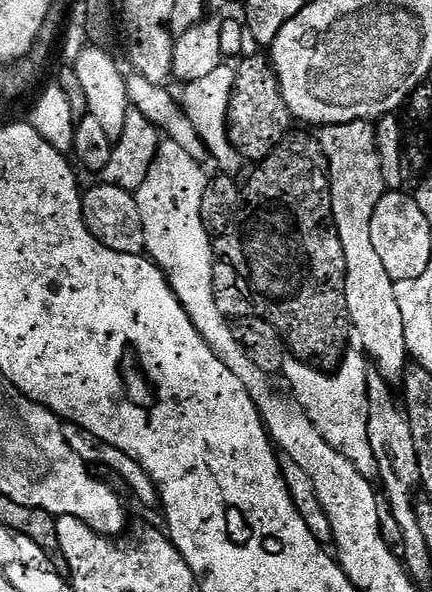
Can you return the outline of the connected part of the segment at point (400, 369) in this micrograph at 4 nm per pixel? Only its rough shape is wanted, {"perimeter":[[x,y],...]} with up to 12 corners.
{"perimeter":[[377,128],[318,138],[346,253],[351,330],[396,385],[410,367],[395,283],[374,251],[386,192]]}

